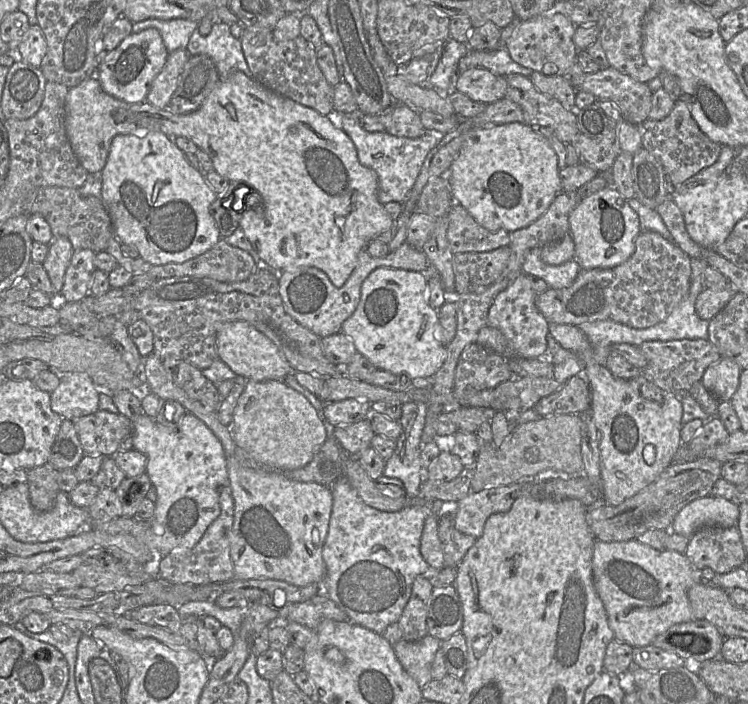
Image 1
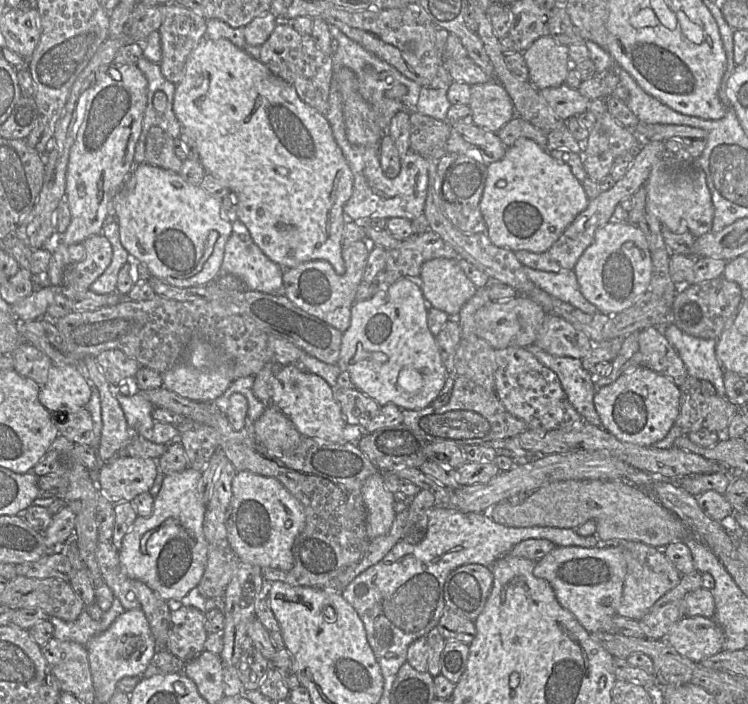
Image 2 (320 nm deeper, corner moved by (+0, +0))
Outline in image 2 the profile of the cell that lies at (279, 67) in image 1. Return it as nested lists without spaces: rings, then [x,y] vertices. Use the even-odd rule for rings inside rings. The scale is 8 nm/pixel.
[[[280,22],[260,46],[260,61],[274,75],[291,84],[303,102],[326,116],[329,111],[333,59],[317,47],[312,36],[297,32],[290,22]]]

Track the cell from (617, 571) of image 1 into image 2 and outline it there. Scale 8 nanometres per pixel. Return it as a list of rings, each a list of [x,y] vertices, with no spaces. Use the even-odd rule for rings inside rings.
[[[618,544],[592,548],[556,546],[535,562],[533,574],[546,580],[559,604],[568,610],[589,633],[612,633],[612,618],[620,604],[627,564]]]

